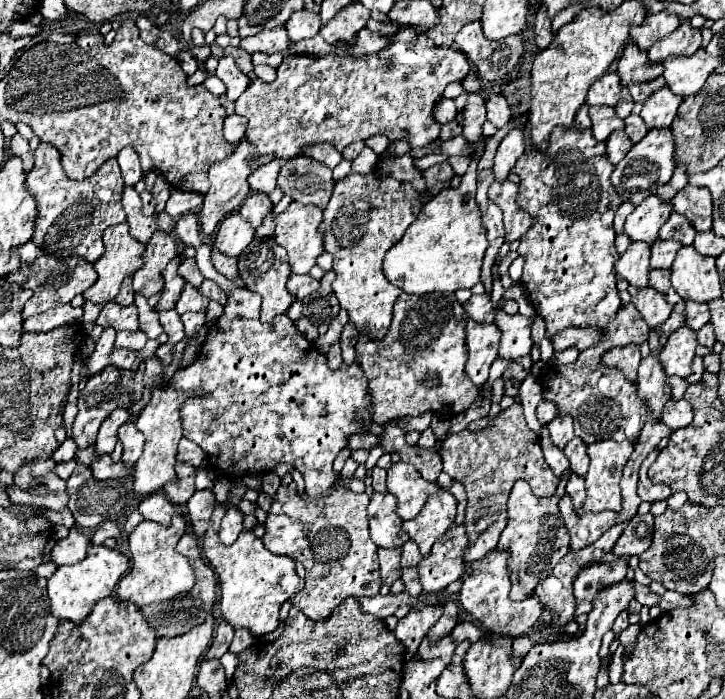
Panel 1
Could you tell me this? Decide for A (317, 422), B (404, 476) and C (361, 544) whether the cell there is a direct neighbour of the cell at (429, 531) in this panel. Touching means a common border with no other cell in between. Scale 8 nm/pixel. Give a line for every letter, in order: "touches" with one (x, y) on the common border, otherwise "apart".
A: apart
B: touches (422, 507)
C: apart

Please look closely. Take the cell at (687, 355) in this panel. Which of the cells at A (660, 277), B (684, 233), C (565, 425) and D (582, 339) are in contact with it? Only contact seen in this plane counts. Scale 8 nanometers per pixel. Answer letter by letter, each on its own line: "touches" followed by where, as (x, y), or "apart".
A: apart
B: apart
C: apart
D: apart

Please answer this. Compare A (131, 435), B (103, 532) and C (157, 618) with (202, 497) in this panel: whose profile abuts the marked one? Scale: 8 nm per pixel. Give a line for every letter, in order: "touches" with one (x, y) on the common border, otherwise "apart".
A: apart
B: apart
C: touches (194, 534)

